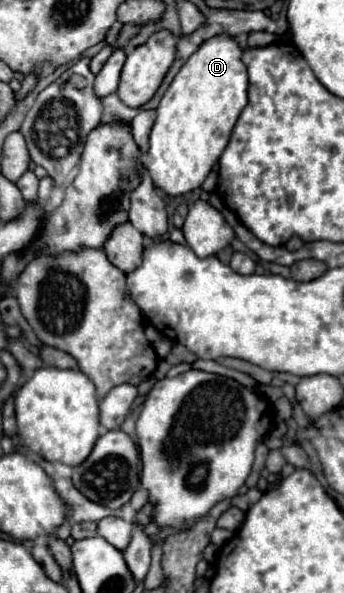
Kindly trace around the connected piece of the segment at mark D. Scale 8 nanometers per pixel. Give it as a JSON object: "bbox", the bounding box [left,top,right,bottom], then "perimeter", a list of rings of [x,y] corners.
{"bbox":[144,35,248,195],"perimeter":[[[214,35],[190,55],[190,59],[184,63],[184,67],[178,71],[178,75],[166,89],[160,105],[156,107],[156,121],[149,136],[148,153],[144,157],[144,165],[156,187],[166,191],[168,195],[184,195],[204,183],[204,179],[212,171],[212,165],[226,149],[238,115],[248,103],[246,89],[248,73],[246,65],[242,63],[242,49],[232,35]]]}

